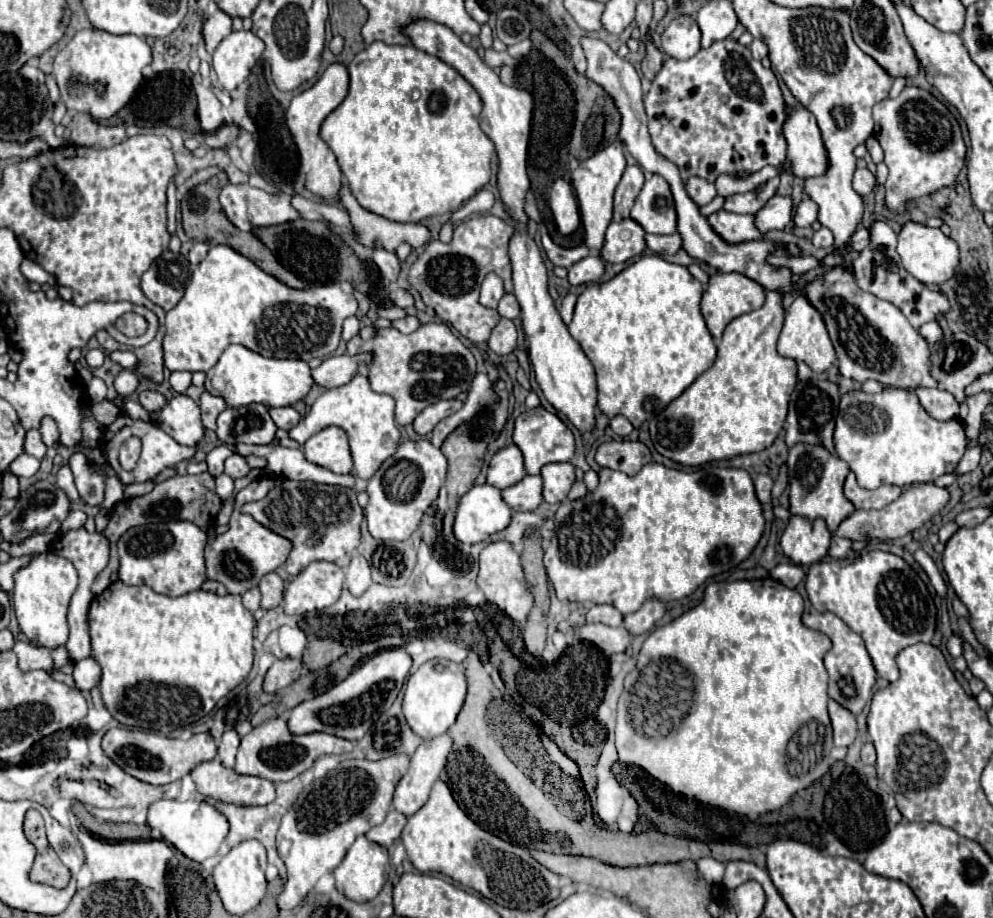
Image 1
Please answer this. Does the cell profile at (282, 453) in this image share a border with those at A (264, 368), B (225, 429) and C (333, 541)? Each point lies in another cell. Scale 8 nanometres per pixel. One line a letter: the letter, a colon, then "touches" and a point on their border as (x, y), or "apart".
A: apart
B: touches (253, 444)
C: touches (319, 483)

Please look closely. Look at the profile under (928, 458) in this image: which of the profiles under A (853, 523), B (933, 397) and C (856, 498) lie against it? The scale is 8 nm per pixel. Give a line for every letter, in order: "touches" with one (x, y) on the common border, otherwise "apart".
A: touches (917, 483)
B: touches (930, 415)
C: touches (873, 488)

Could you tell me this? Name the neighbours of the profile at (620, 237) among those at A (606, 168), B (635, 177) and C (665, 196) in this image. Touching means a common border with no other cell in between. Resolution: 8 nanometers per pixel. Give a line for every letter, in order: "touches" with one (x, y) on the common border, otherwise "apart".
A: touches (603, 236)
B: touches (621, 219)
C: touches (638, 223)

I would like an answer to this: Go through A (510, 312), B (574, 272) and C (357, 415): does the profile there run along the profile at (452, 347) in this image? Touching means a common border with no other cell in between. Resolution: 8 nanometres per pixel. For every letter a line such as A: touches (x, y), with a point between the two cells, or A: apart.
A: apart
B: apart
C: touches (385, 394)

